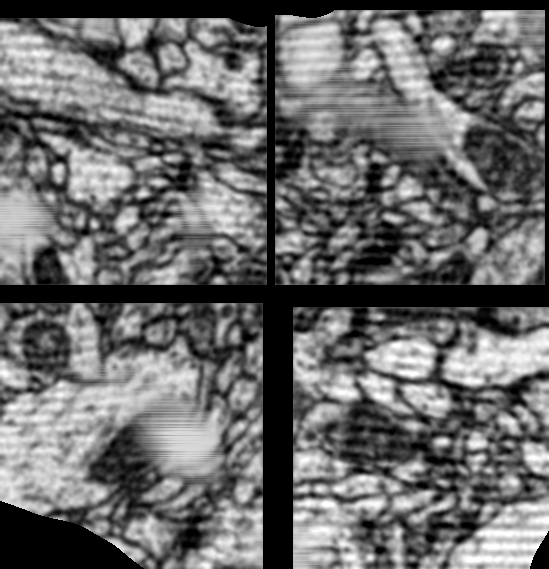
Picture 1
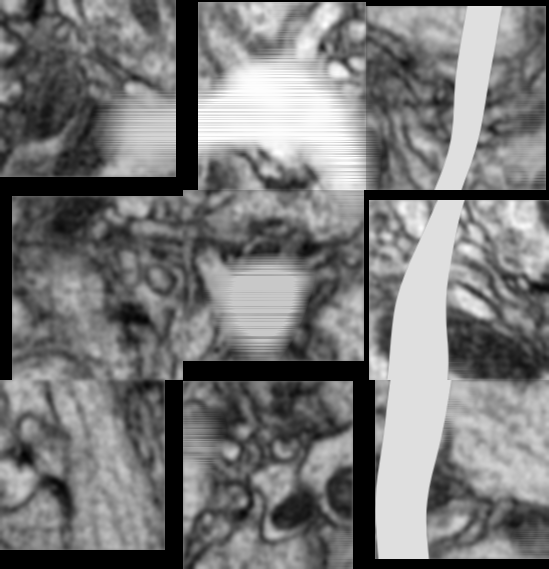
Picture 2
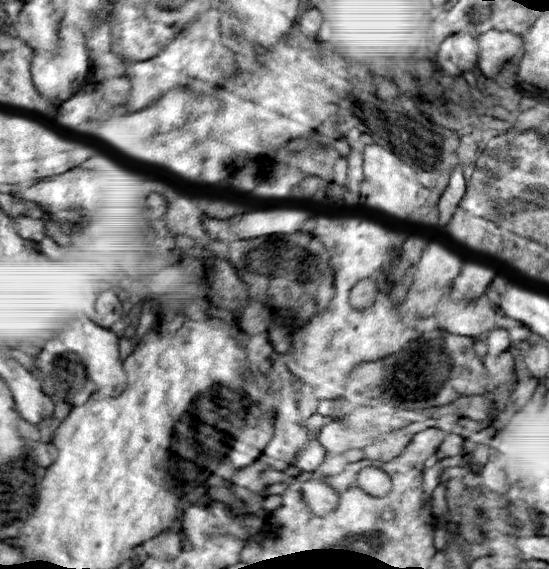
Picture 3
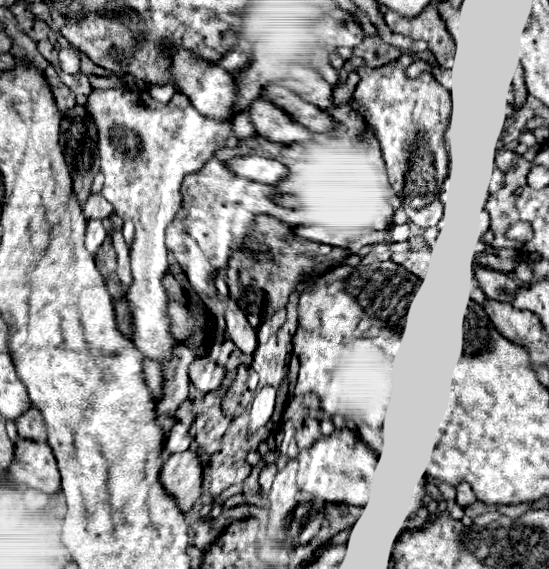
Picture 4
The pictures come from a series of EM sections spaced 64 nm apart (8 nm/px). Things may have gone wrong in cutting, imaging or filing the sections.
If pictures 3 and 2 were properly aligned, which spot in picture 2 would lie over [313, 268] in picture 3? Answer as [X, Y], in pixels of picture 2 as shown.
[266, 245]

